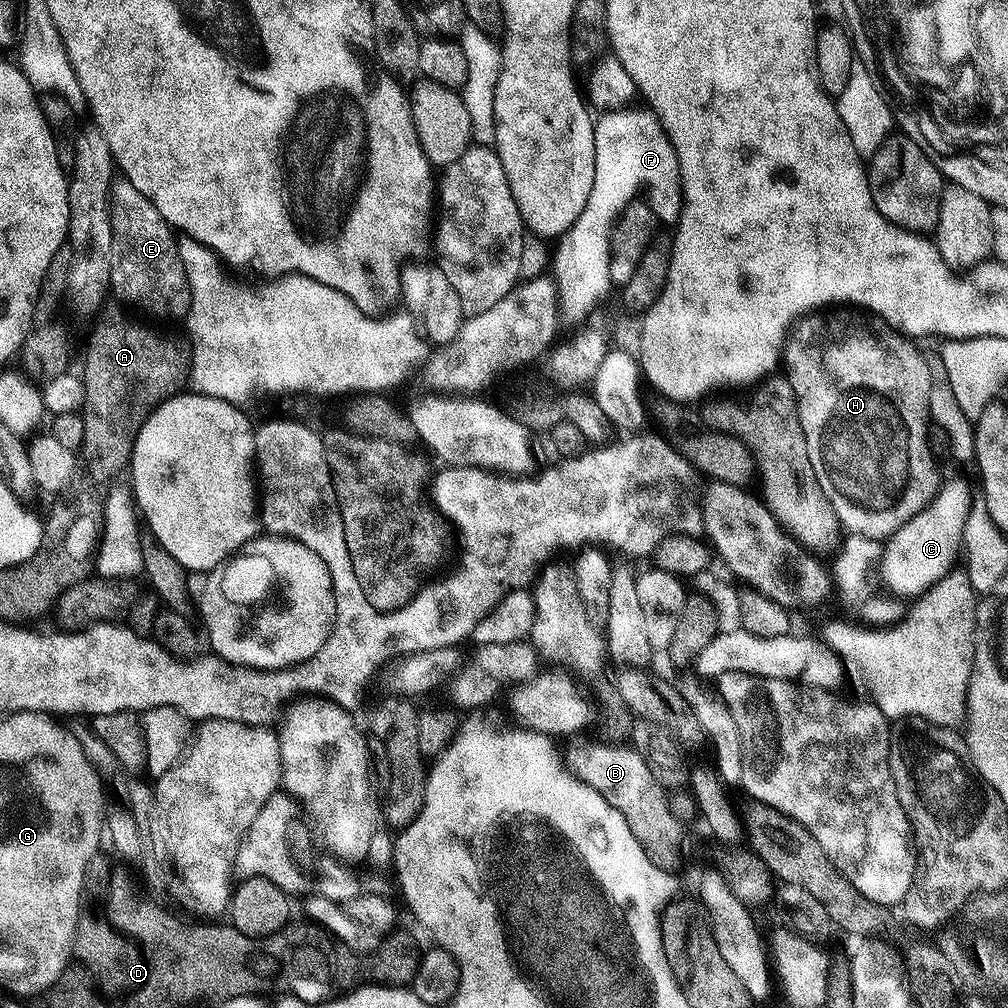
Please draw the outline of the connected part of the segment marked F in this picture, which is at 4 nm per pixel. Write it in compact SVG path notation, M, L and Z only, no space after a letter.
M635 106L604 110L595 117L594 123L594 186L590 190L590 198L586 206L582 206L582 214L574 218L574 226L559 237L557 248L551 257L550 266L554 271L556 292L560 296L560 319L566 325L580 326L593 315L596 303L613 287L610 278L610 242L612 228L624 212L625 206L631 204L642 193L643 199L654 210L657 221L661 225L675 226L680 223L680 211L684 205L684 195L680 185L680 163L676 157L670 138L664 133L659 120L647 111L640 111Z

